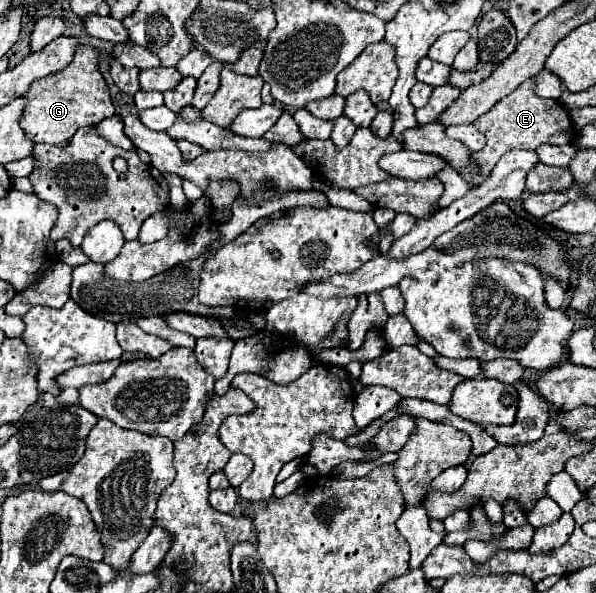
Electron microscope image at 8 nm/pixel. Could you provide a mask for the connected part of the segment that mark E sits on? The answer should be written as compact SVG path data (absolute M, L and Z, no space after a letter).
M532 79L524 81L510 95L506 95L502 101L498 101L494 109L490 109L486 115L482 115L474 121L474 125L488 139L486 147L482 151L474 153L474 163L478 163L478 167L482 167L482 175L488 175L494 169L494 165L498 163L498 159L504 153L508 153L510 149L536 149L544 143L562 145L562 143L570 143L574 139L576 131L572 129L568 111L564 107L560 107L558 101L554 101L554 99L536 97L532 87L534 87Z

